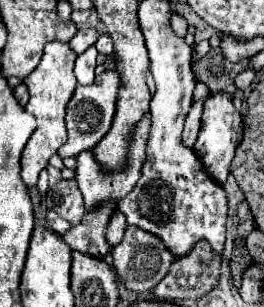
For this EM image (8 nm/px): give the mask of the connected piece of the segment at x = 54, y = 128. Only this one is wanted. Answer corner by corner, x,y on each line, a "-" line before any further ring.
52,41
44,47
44,55
42,55
42,61
36,67
36,71
24,79
24,85
28,87
28,93
30,93
30,101
26,105
26,111
32,113
38,121
36,131
32,133
32,137
26,143
24,153
22,153
22,179
24,179
26,187
36,187
38,175
48,165
48,159
66,143
64,111
66,111
66,105
76,89
76,77
72,71
74,59
76,59
76,55
68,47
68,43

